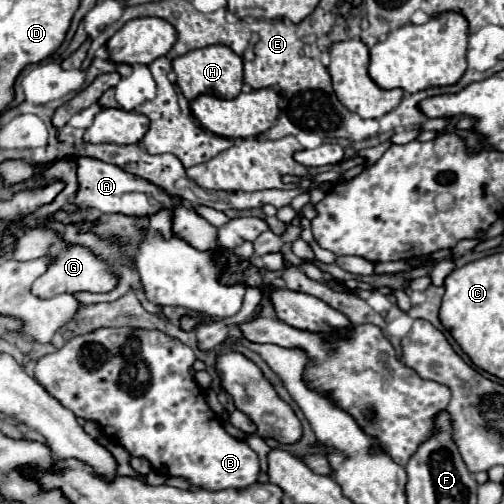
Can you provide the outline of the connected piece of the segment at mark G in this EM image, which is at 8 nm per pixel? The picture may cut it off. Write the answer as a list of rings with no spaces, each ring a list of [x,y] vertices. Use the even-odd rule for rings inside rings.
[[[40,223],[36,227],[23,230],[24,233],[17,239],[16,249],[11,257],[17,261],[31,261],[31,259],[39,259],[39,257],[51,257],[53,259],[53,265],[49,265],[49,269],[33,283],[33,295],[37,297],[53,297],[53,295],[59,295],[59,293],[77,293],[77,291],[91,291],[91,293],[109,293],[113,291],[117,285],[119,285],[119,275],[107,265],[105,259],[99,259],[91,249],[79,245],[79,243],[67,243],[63,239],[60,233],[57,233],[51,229],[45,228],[47,225]]]

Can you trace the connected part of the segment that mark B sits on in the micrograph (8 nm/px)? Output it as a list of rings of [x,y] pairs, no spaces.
[[[121,327],[121,329],[97,329],[93,333],[87,333],[87,335],[79,335],[71,341],[67,341],[59,351],[51,353],[51,355],[45,355],[37,361],[37,367],[35,367],[35,379],[69,411],[75,413],[75,417],[81,417],[85,421],[93,421],[101,427],[101,431],[105,433],[107,439],[119,443],[121,447],[125,447],[133,457],[143,457],[151,463],[151,467],[163,475],[163,477],[171,477],[171,475],[177,475],[177,477],[185,477],[191,485],[195,487],[203,487],[203,489],[209,489],[209,491],[217,491],[217,489],[241,489],[241,487],[247,487],[251,483],[257,481],[257,475],[259,475],[259,457],[257,453],[245,443],[245,441],[239,441],[235,437],[231,437],[223,423],[211,413],[207,401],[205,401],[205,395],[201,393],[199,385],[195,383],[193,379],[193,363],[195,363],[195,353],[183,345],[181,341],[161,333],[161,331],[147,331],[147,329],[131,329],[131,327]]]

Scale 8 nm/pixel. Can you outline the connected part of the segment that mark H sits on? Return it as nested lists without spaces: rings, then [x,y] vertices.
[[[209,45],[189,51],[173,61],[173,71],[177,75],[177,85],[181,87],[181,93],[189,101],[203,93],[215,95],[219,99],[233,99],[241,93],[243,87],[243,59],[225,45]]]

